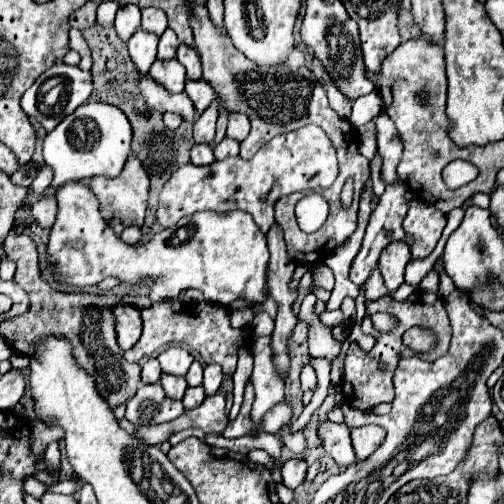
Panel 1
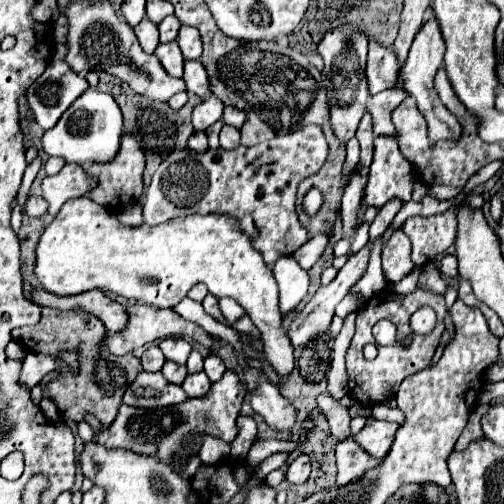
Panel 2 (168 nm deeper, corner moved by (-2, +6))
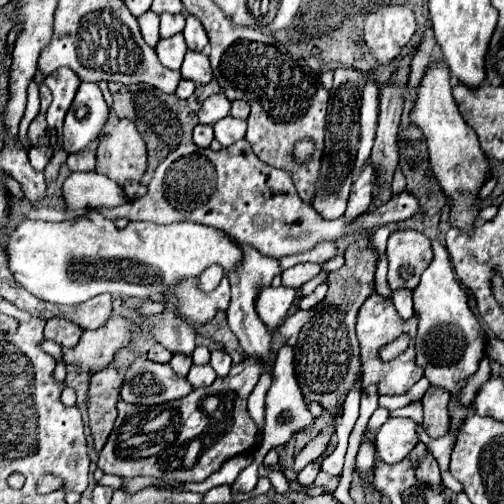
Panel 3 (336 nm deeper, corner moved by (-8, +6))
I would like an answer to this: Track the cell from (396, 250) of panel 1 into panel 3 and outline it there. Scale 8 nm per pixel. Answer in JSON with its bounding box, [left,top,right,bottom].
[388,230,432,290]

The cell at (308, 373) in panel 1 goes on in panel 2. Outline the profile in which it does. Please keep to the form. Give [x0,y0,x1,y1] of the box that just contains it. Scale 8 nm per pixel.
[318,394,350,440]

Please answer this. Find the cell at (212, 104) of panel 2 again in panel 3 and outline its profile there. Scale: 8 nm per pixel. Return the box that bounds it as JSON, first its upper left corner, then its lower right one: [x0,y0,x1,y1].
[198,92,230,126]

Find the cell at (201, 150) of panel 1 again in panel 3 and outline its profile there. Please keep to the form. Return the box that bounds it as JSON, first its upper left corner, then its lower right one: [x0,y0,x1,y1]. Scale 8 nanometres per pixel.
[194,124,214,148]

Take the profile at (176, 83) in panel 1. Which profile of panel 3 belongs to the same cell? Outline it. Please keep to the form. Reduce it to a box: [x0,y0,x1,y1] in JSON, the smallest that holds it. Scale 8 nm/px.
[156,34,188,70]

